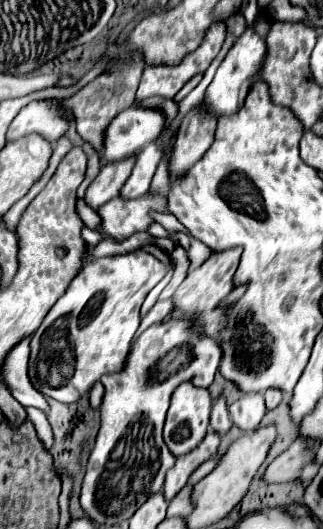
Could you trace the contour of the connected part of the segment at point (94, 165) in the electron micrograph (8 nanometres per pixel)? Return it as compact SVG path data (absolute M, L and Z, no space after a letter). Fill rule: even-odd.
M84 143L84 153L88 155L88 171L86 171L86 177L84 177L84 181L82 181L82 185L78 187L78 197L84 197L84 191L86 191L86 187L94 181L94 177L98 175L98 171L100 171L100 157L98 157L98 153L96 153L96 149L90 145L90 143Z

